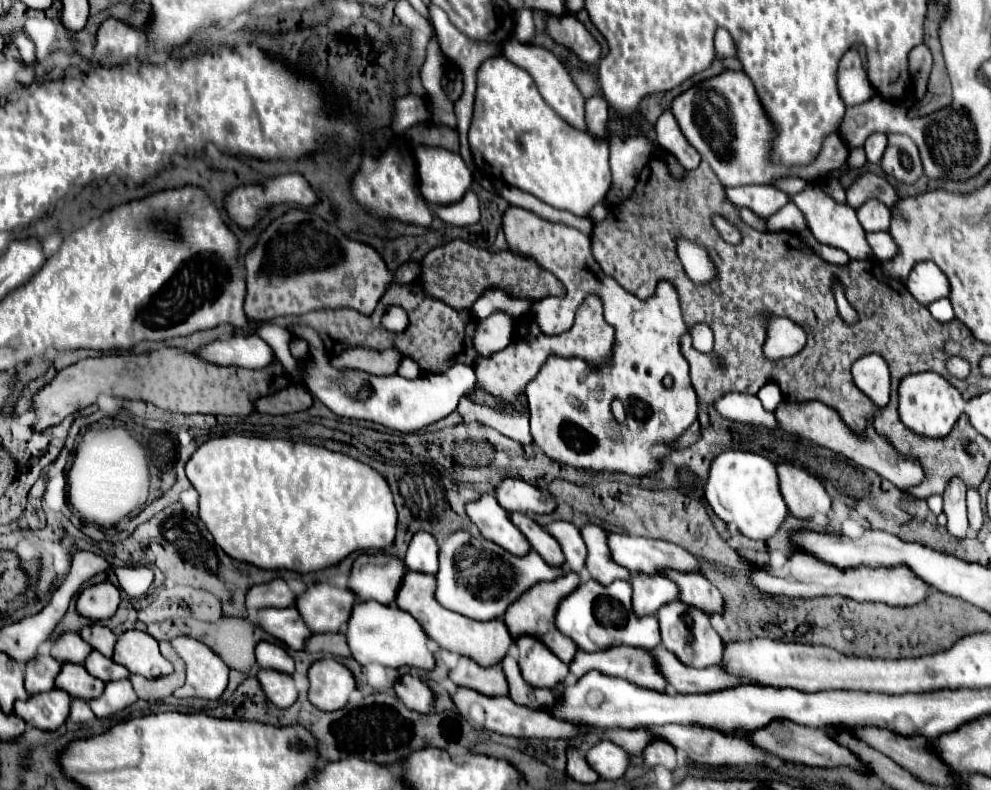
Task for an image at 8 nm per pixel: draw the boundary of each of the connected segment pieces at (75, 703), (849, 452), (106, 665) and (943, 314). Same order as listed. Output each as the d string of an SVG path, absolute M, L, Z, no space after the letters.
M74 698L74 700L72 700L72 706L70 706L70 720L76 722L76 724L94 720L94 712L90 710L90 706L88 706L86 700L80 700L80 698Z
M782 402L778 406L778 410L776 410L776 418L778 418L782 430L798 434L798 436L802 436L806 440L812 440L818 446L830 448L830 450L846 456L848 460L854 460L862 468L870 468L870 470L878 472L882 478L886 478L892 484L896 484L898 488L910 488L910 486L916 486L916 484L922 482L924 472L922 472L922 468L920 468L918 462L908 460L908 458L900 456L898 452L894 452L894 448L890 446L890 442L886 442L874 430L866 430L864 438L854 436L842 424L840 416L832 408L826 408L820 402L806 402L806 404L788 404L788 402Z
M92 650L92 652L88 654L88 658L86 658L86 662L84 662L84 668L86 668L92 676L96 676L96 678L100 678L100 680L104 680L104 682L122 680L122 678L128 678L128 676L130 676L130 672L128 672L124 666L118 666L112 658L102 656L98 650Z
M936 300L936 304L930 304L928 310L930 310L930 314L938 322L950 322L950 320L954 320L954 310L950 306L950 300Z

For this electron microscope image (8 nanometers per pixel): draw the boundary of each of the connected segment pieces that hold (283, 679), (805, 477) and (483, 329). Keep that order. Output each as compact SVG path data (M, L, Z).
M260 670L256 674L266 698L278 706L278 708L288 708L296 702L298 698L298 692L294 688L294 680L292 676L286 676L282 672L276 672L276 670Z
M778 464L776 474L782 498L792 516L812 518L814 514L830 512L830 496L826 496L826 490L816 476L792 464Z
M496 312L476 324L472 346L478 352L478 356L482 358L492 356L508 346L510 342L508 338L512 332L514 332L514 318L504 312Z

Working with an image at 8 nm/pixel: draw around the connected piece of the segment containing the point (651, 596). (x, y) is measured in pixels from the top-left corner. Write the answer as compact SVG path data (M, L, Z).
M634 576L632 588L634 612L638 612L640 616L656 614L660 606L678 600L680 594L678 584L666 576L654 576L654 580L650 580L650 576Z

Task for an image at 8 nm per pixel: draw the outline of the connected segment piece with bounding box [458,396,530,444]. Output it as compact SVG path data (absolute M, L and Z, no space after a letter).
M466 396L460 400L458 412L460 412L462 416L472 414L478 422L482 422L482 424L498 430L500 434L504 434L504 436L508 436L508 438L512 438L512 440L516 440L516 442L530 444L530 430L528 430L526 414L518 416L518 414L514 414L510 408L504 410L504 412L498 412L498 410L480 406L480 404L470 404L470 400L466 400Z

